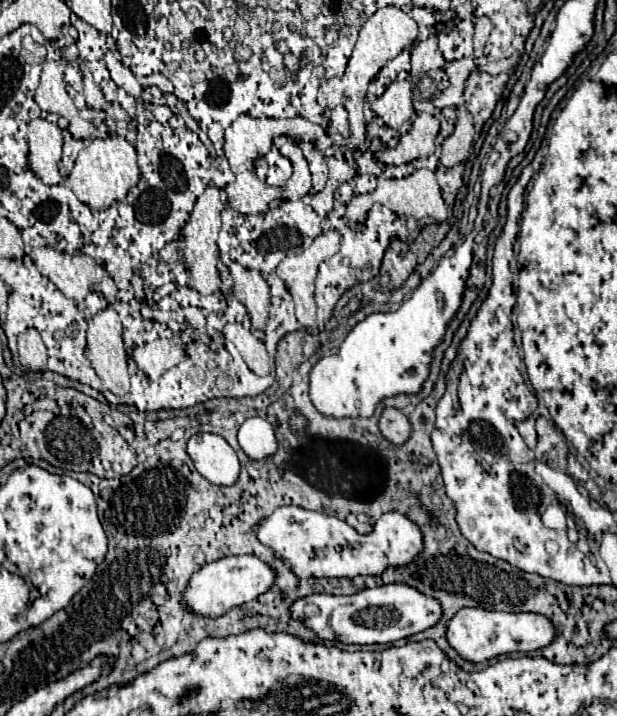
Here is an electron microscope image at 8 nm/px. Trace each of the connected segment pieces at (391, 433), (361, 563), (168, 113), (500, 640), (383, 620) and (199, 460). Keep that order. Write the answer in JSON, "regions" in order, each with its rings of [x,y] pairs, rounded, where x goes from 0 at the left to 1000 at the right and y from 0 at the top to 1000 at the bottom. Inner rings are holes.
{"regions":[[[[626,570],[616,581],[616,603],[629,617],[648,623],[648,620],[661,617],[665,606],[668,606],[668,595],[655,575],[648,575],[642,570]]],[[[457,707],[444,712],[444,718],[418,735],[418,754],[431,763],[438,763],[444,771],[457,777],[457,782],[483,802],[486,807],[502,807],[502,804],[532,804],[532,807],[574,807],[580,802],[596,802],[596,804],[616,804],[622,796],[629,796],[629,788],[635,793],[652,793],[671,785],[674,777],[681,777],[684,768],[665,768],[665,746],[661,746],[661,732],[648,729],[645,715],[632,712],[626,715],[606,735],[600,746],[580,746],[571,735],[564,735],[558,726],[522,718],[522,715],[506,715],[493,712],[486,707]]],[[[243,147],[241,152],[248,158],[251,166],[263,173],[272,170],[277,163],[280,163],[279,155],[269,147]]],[[[755,849],[746,852],[729,869],[723,880],[723,891],[729,902],[762,925],[788,925],[810,913],[827,911],[862,911],[882,902],[891,902],[904,888],[904,880],[895,866],[865,855],[820,858],[820,855],[791,855],[784,849]]],[[[629,816],[587,824],[571,832],[532,832],[506,830],[473,846],[473,860],[486,863],[499,877],[506,877],[522,894],[551,894],[561,899],[629,899],[639,894],[661,891],[668,885],[687,883],[707,874],[716,863],[716,844],[684,830],[681,824],[658,816]],[[506,844],[515,849],[515,858],[496,860],[493,849]]],[[[318,606],[305,615],[305,634],[318,656],[350,679],[376,679],[389,662],[389,645],[376,623],[353,606]]]]}

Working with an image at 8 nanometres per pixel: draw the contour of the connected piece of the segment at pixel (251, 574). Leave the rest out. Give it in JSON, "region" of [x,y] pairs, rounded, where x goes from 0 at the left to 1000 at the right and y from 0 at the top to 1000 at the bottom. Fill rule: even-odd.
{"region":[[[415,777],[357,779],[353,785],[327,791],[321,796],[321,802],[314,802],[314,807],[308,810],[308,818],[301,824],[301,844],[318,858],[347,863],[347,860],[370,855],[370,849],[376,849],[376,846],[389,846],[389,844],[405,841],[415,832],[434,827],[444,818],[444,810],[447,810],[447,796]]]}

